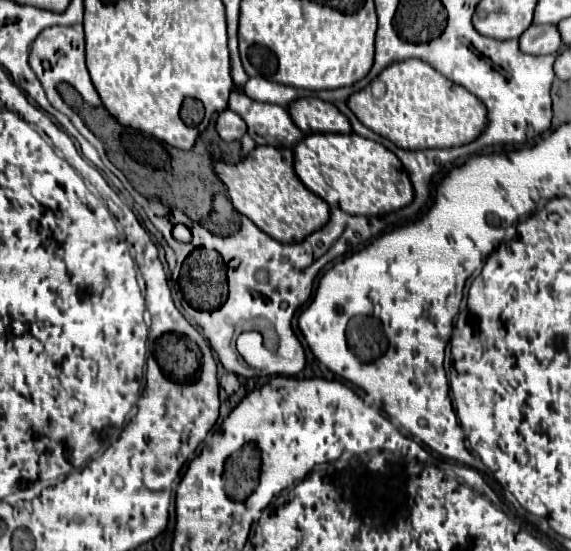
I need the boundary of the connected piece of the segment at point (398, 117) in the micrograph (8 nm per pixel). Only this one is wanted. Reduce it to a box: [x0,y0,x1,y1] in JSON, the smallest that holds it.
[347,58,487,150]

